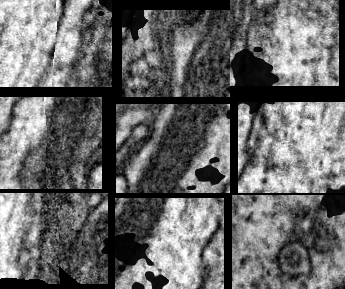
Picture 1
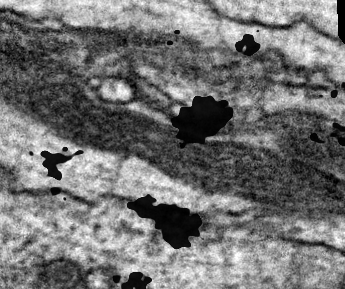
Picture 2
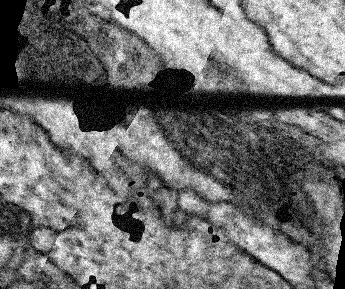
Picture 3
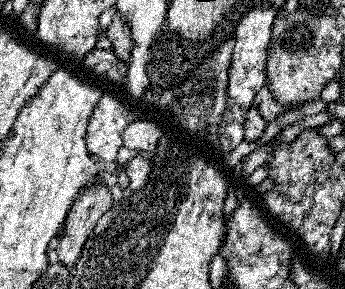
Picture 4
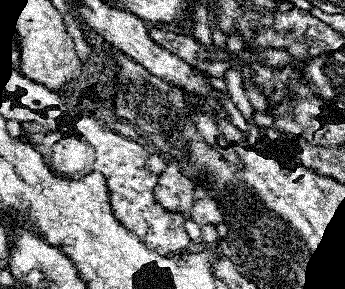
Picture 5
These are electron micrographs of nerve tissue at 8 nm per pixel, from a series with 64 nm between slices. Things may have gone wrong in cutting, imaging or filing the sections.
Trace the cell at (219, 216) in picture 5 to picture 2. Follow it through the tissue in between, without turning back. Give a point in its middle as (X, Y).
(113, 88)

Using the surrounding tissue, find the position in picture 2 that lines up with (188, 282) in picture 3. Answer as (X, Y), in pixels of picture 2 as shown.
(243, 285)

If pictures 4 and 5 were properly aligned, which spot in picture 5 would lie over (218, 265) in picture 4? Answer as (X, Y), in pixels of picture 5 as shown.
(311, 163)

